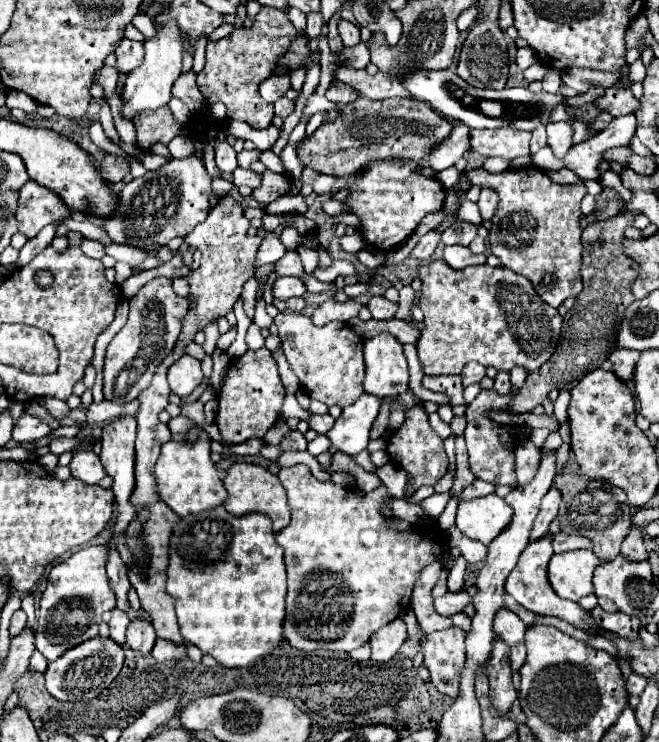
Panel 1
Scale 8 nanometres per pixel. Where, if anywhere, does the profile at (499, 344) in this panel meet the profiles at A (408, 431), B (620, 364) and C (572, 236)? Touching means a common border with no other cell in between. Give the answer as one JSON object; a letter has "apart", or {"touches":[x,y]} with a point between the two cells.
{"A":"apart","B":"apart","C":{"touches":[531,285]}}

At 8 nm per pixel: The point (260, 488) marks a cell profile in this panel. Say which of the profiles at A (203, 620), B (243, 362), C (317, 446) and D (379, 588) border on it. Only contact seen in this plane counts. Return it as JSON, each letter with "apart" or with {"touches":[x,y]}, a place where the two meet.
{"A":{"touches":[249,513]},"B":"apart","C":"apart","D":{"touches":[287,501]}}

